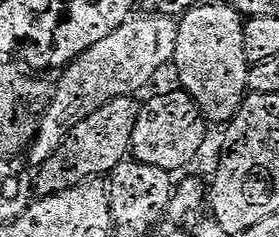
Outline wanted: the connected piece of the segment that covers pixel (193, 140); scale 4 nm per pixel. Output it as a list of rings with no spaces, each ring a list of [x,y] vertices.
[[[184,91],[176,92],[161,93],[138,108],[131,146],[132,156],[136,160],[170,171],[178,171],[196,159],[205,141],[207,126],[206,118],[201,116],[201,108],[193,102],[192,95]]]

